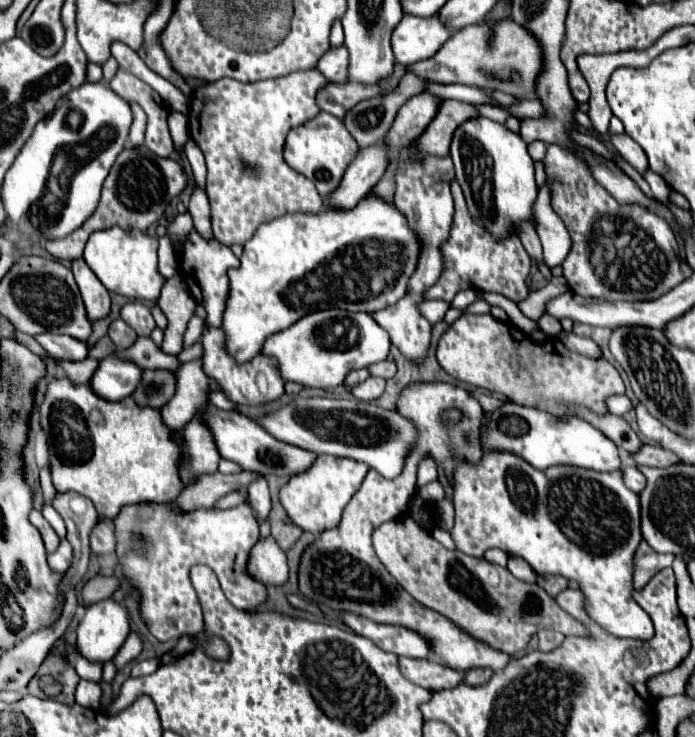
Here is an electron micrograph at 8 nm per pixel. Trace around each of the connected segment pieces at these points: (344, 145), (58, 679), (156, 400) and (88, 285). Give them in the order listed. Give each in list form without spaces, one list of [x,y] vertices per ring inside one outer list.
[[[319,112],[313,120],[293,128],[287,134],[287,142],[285,142],[285,160],[289,162],[289,166],[299,174],[303,174],[305,178],[309,178],[323,198],[327,198],[329,192],[333,192],[339,186],[347,166],[353,162],[357,154],[359,154],[359,146],[355,138],[349,134],[349,130],[345,130],[339,118],[327,112]]]
[[[67,642],[61,648],[53,648],[49,652],[49,656],[39,666],[37,674],[31,678],[31,682],[27,686],[29,694],[33,694],[37,698],[57,698],[59,702],[65,702],[65,704],[73,704],[75,702],[75,688],[77,688],[79,676],[77,676],[73,664],[69,662],[69,658],[65,656],[65,646],[67,646]]]
[[[143,370],[131,398],[137,406],[161,408],[175,396],[175,390],[177,374],[173,370]]]
[[[83,258],[73,260],[73,274],[75,274],[77,286],[81,290],[81,298],[85,302],[87,318],[89,320],[105,318],[111,308],[109,292],[105,290],[105,286],[101,286],[99,278],[95,278],[95,274],[91,274],[91,268],[85,264]]]

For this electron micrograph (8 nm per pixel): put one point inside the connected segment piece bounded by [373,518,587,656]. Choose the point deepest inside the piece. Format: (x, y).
(488, 601)

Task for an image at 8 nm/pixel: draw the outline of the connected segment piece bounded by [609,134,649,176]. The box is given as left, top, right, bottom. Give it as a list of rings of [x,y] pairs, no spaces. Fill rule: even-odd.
[[[609,134],[613,146],[623,154],[623,158],[643,176],[647,172],[647,158],[645,152],[637,146],[637,142],[633,138],[629,138],[627,134]]]

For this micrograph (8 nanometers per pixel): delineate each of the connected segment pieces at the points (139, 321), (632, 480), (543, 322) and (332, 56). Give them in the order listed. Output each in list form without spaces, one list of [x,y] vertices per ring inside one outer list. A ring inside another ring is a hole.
[[[129,302],[121,308],[121,318],[139,334],[139,336],[149,336],[151,330],[155,328],[155,320],[151,316],[149,306],[143,302]]]
[[[637,466],[623,468],[623,482],[633,492],[641,492],[645,488],[645,476],[639,472]]]
[[[543,314],[543,316],[537,320],[537,324],[539,324],[539,328],[541,328],[545,334],[549,334],[549,336],[557,336],[557,334],[563,330],[561,324],[559,324],[559,320],[553,318],[553,316],[549,316],[549,314]]]
[[[345,46],[337,48],[337,50],[327,50],[321,58],[321,62],[317,64],[317,68],[325,74],[325,78],[329,82],[337,82],[337,84],[343,84],[347,82],[349,74],[349,52]]]

